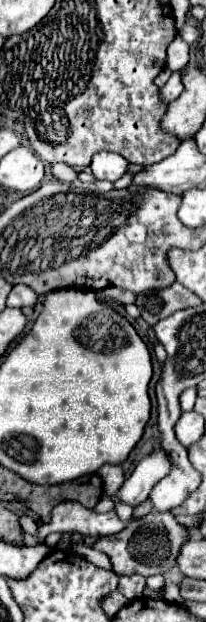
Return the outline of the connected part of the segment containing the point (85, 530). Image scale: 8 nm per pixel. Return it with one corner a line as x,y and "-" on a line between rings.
67,500
67,502
59,502
53,508
53,516
49,524
39,524
35,538
37,542
43,542
49,532
71,532
71,534
77,532
79,536
99,538
99,536
117,534
121,528
125,528
125,524
117,518
115,512
99,514
95,510
81,506
79,502

